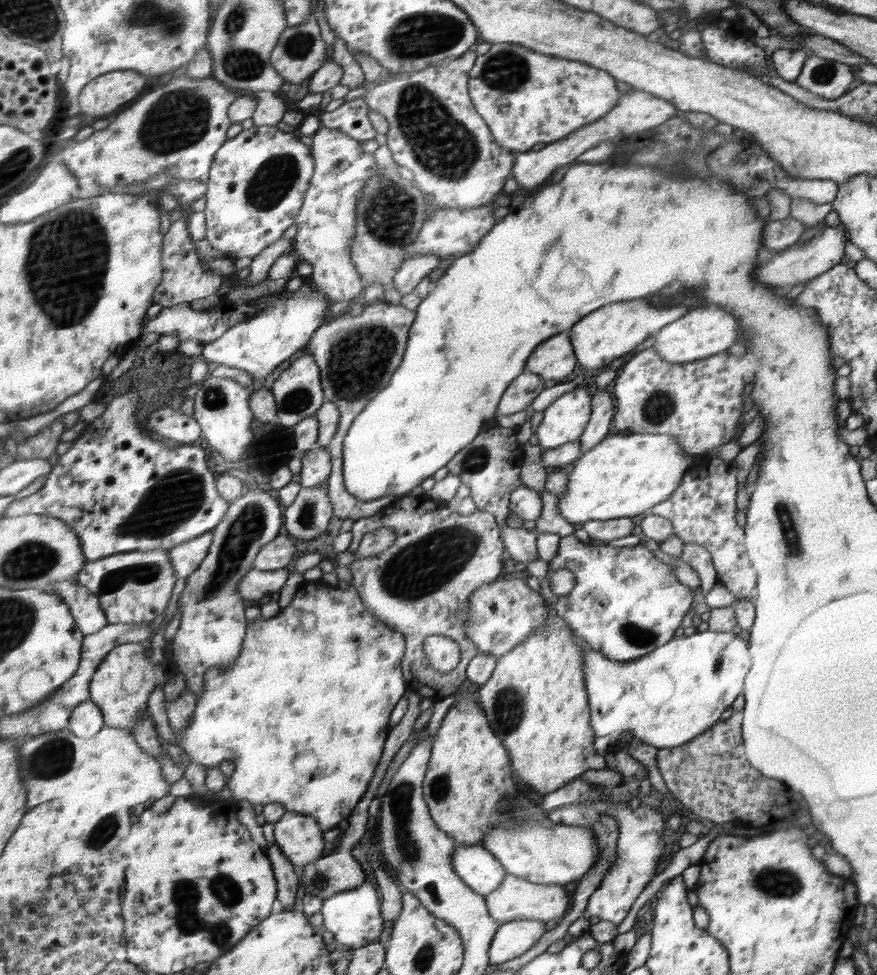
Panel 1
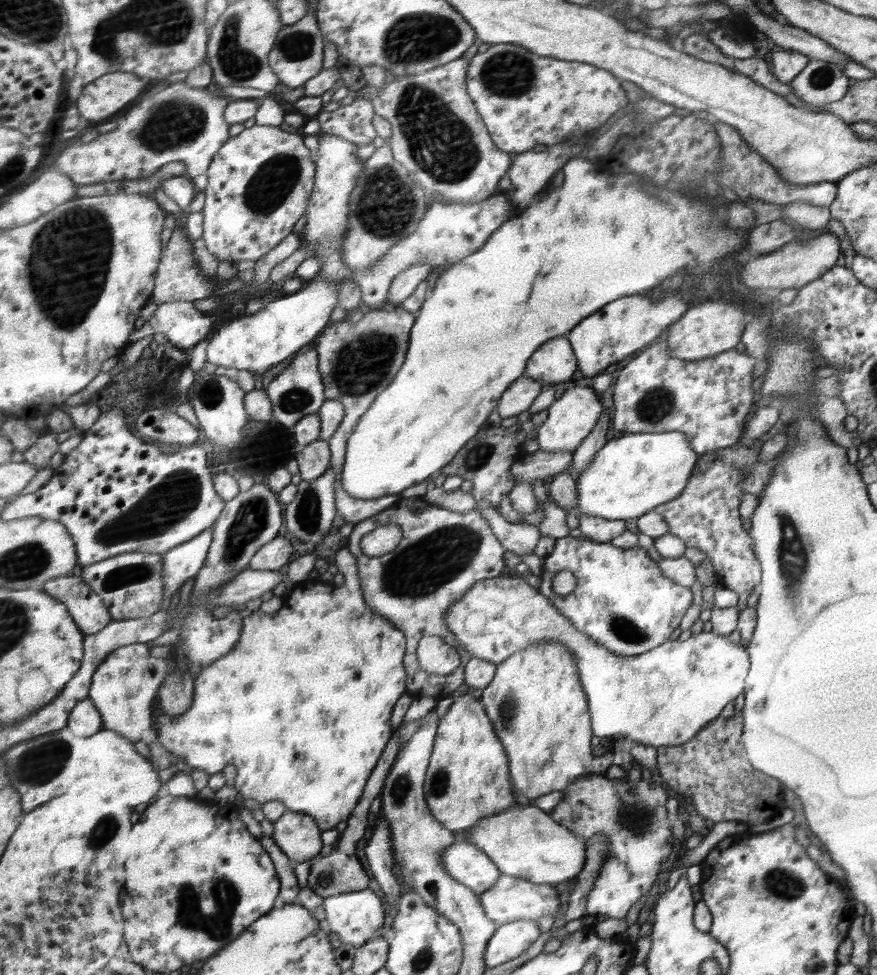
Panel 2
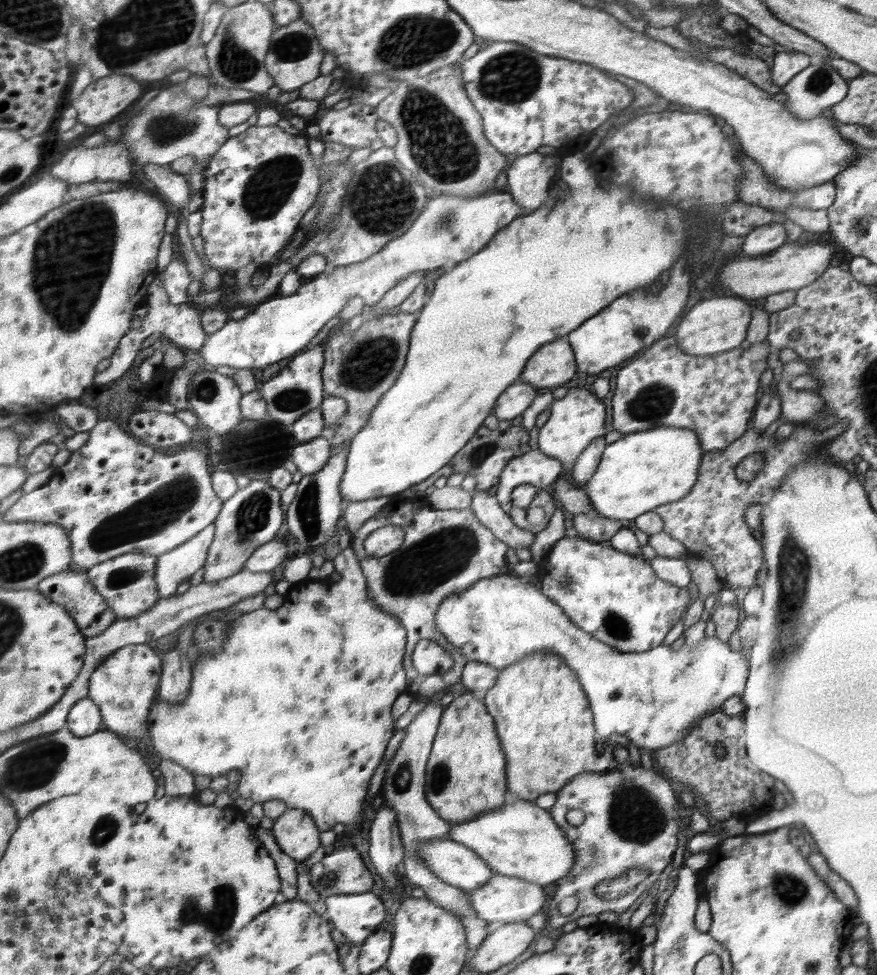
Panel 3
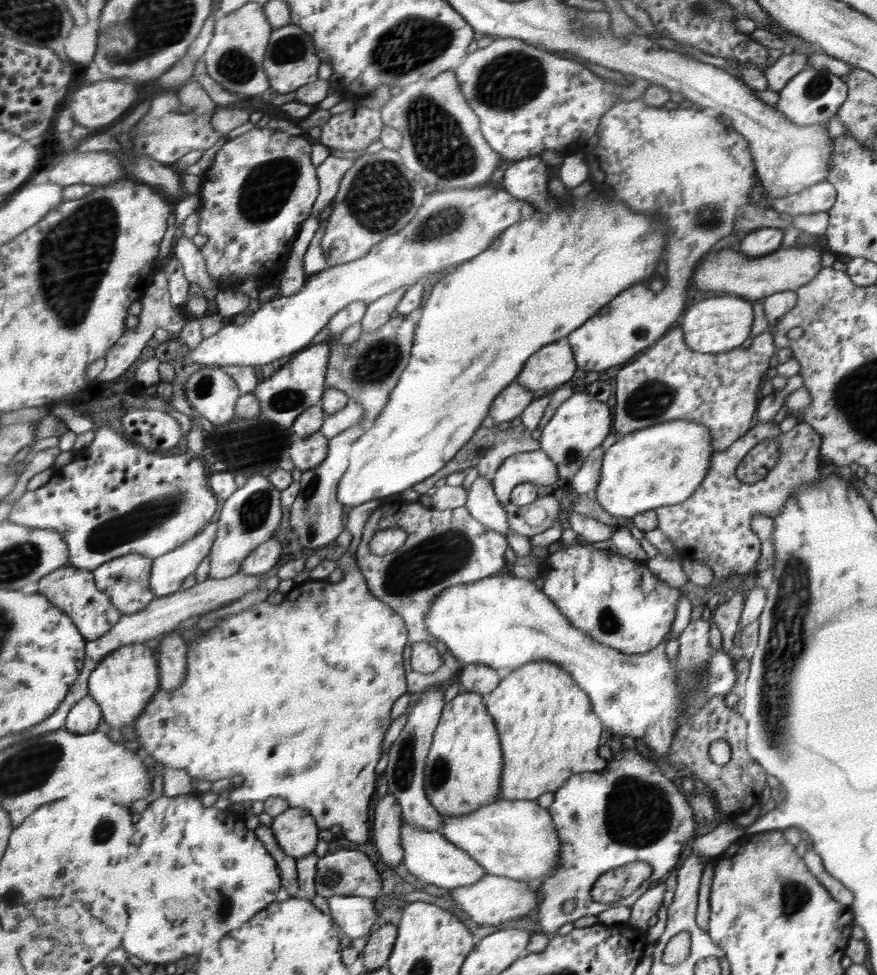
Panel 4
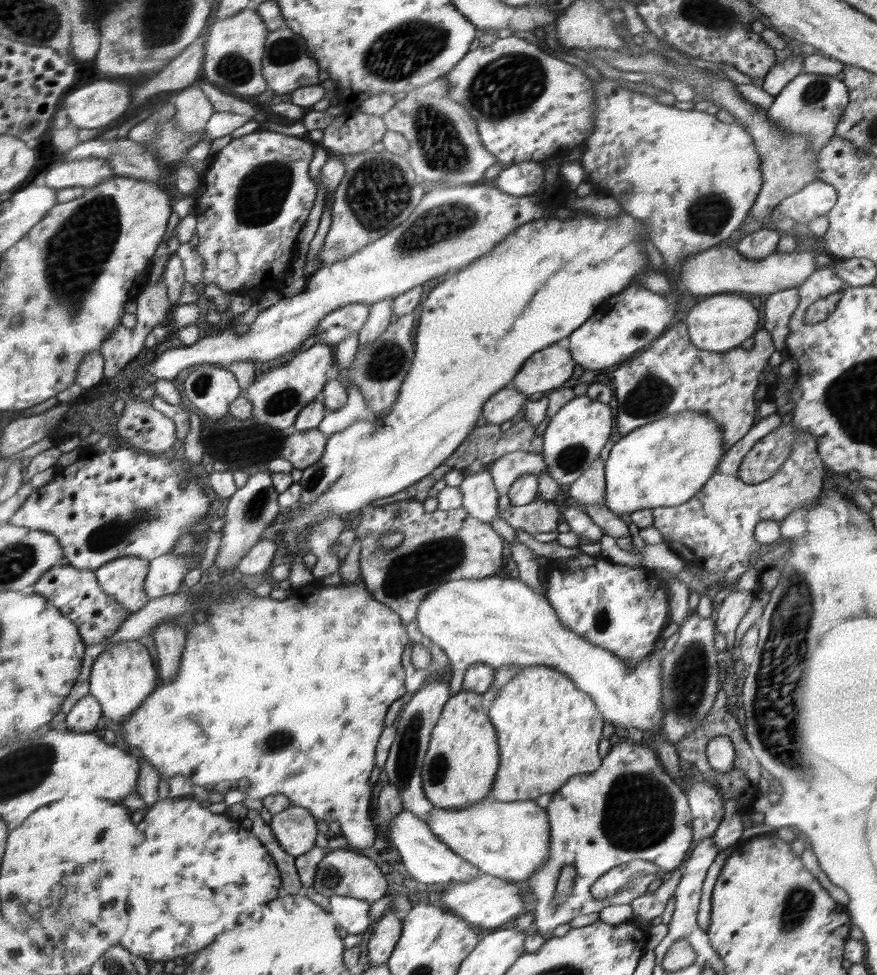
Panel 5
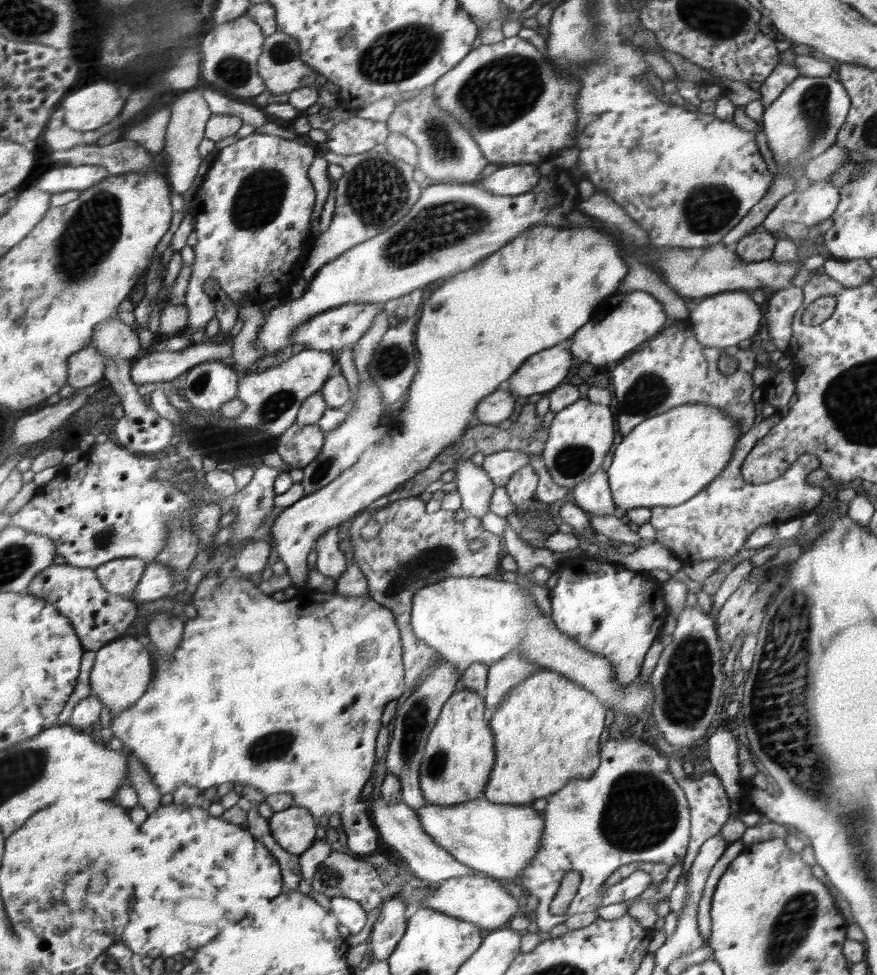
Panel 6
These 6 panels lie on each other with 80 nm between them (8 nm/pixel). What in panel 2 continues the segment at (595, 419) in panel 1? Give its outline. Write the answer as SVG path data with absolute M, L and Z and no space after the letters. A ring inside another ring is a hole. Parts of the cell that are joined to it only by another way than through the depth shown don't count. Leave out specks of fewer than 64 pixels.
M608 404L607 408L601 413L601 420L593 428L593 432L573 452L572 465L570 466L570 472L573 475L578 475L583 470L586 470L594 456L596 456L596 453L607 443L604 436L606 436L608 426L610 426L610 418L608 418L610 411L612 411L612 405Z

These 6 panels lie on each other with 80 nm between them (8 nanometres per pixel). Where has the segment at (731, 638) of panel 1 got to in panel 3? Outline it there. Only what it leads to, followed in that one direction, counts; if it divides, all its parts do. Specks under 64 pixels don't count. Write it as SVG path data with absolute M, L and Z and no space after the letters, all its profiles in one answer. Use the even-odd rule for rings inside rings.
M502 574L482 579L478 586L470 586L470 590L450 595L441 603L442 610L438 610L438 632L444 634L446 640L469 661L480 661L500 671L535 652L559 654L576 671L589 697L597 733L603 738L614 732L624 734L637 747L645 749L657 751L681 741L706 713L722 707L730 696L740 696L745 690L746 676L749 676L748 664L742 652L732 652L730 645L716 636L706 638L697 646L683 645L676 651L665 644L645 653L623 653L616 650L577 627L549 595L520 577Z

